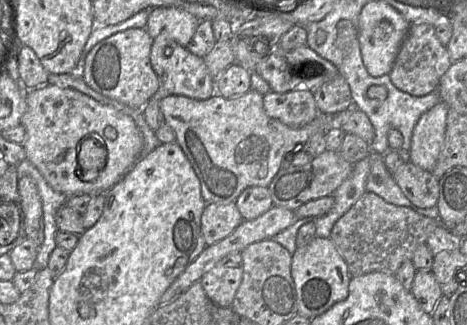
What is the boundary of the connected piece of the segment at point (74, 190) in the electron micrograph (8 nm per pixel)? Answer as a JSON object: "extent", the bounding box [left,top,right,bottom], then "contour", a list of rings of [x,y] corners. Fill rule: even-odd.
{"extent":[20,85,143,195],"contour":[[[45,85],[28,90],[26,93],[26,111],[21,118],[20,124],[24,126],[26,131],[25,139],[22,143],[26,158],[38,169],[54,190],[66,195],[91,195],[107,191],[139,160],[140,152],[143,148],[142,134],[130,116],[112,106],[103,105],[71,88]],[[92,133],[96,133],[102,138],[107,156],[105,166],[97,172],[96,178],[86,181],[80,179],[75,172],[77,167],[81,172],[84,172],[77,162],[77,153],[81,143],[89,138],[89,134]]]}

